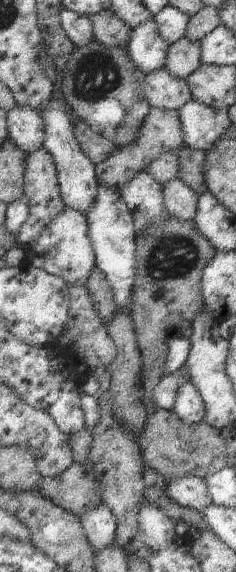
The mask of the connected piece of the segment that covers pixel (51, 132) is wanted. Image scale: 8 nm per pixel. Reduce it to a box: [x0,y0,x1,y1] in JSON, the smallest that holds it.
[40,96,98,216]

